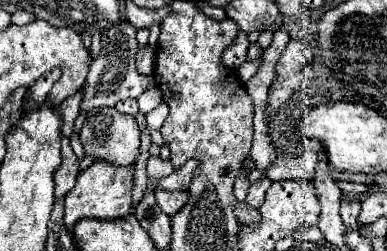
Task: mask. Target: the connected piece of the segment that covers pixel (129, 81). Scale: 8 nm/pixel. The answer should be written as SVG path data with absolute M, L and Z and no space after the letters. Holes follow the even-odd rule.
M122 20L116 24L116 28L110 28L106 36L102 36L102 52L100 58L96 58L90 66L86 84L82 86L82 102L80 102L80 112L90 110L90 108L100 108L100 106L116 106L120 100L128 98L138 98L144 90L156 86L156 80L152 76L144 76L136 70L134 66L134 54L136 48L124 48L124 40L134 40L136 38L136 28L130 26L128 20ZM120 54L120 58L118 58ZM126 58L126 60L122 60Z

